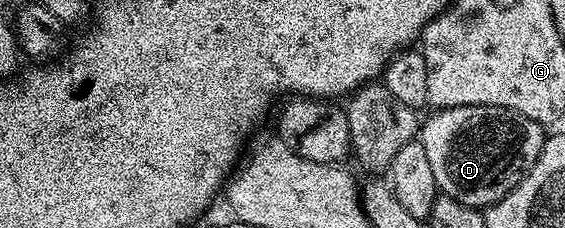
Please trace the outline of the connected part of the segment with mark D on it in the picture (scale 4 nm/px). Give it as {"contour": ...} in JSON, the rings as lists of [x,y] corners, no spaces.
{"contour":[[[454,106],[433,111],[431,114],[433,116],[429,120],[423,121],[418,139],[426,146],[426,155],[430,157],[436,187],[443,195],[462,202],[462,206],[470,206],[477,210],[486,210],[491,204],[506,198],[506,194],[510,194],[510,190],[514,190],[514,186],[522,182],[524,175],[534,166],[546,139],[545,125],[509,108]]]}

